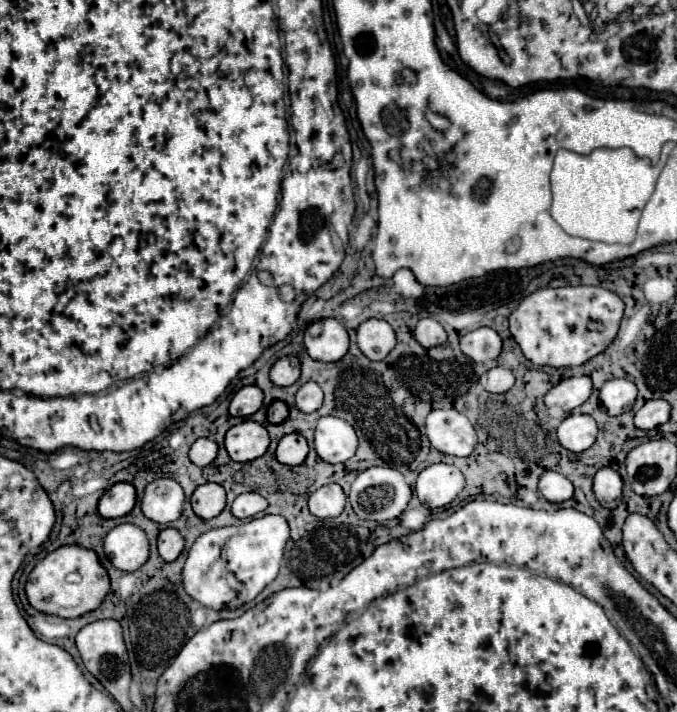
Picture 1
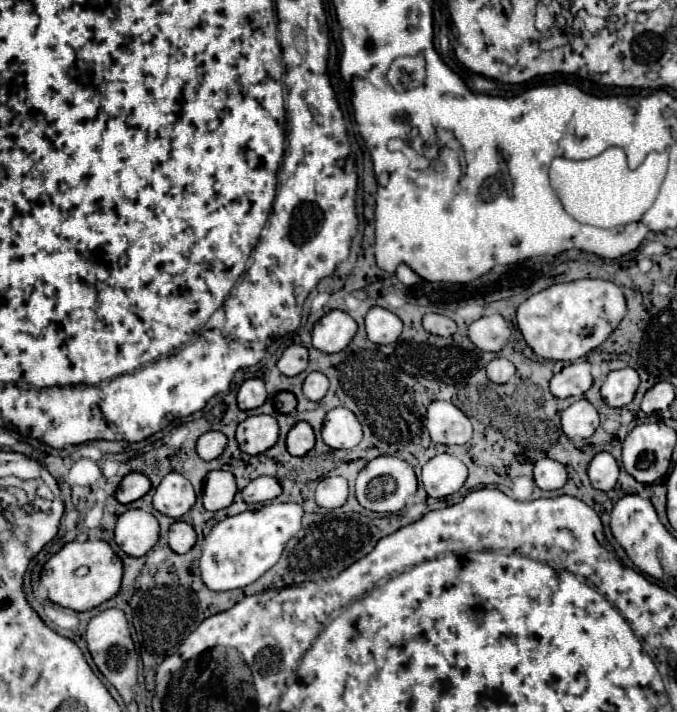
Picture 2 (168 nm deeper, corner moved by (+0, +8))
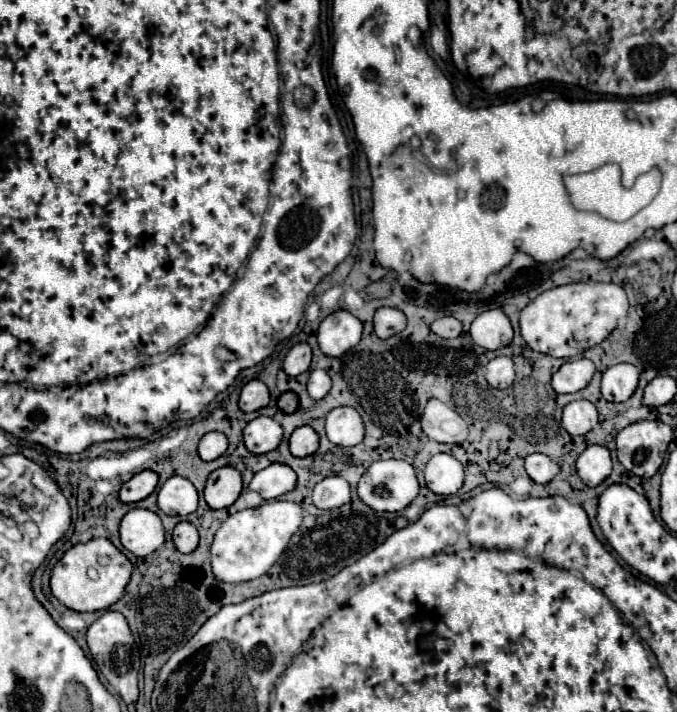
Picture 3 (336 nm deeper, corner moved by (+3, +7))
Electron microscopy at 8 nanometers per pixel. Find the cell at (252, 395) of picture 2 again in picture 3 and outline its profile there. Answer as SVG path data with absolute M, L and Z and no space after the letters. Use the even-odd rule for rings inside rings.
M249 381L239 395L239 409L241 411L257 411L269 403L269 391L261 381Z

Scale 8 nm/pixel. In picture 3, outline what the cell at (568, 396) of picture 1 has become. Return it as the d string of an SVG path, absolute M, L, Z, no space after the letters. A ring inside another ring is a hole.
M575 359L567 361L559 367L559 371L551 379L551 387L557 393L575 393L589 385L595 373L595 365L589 359Z

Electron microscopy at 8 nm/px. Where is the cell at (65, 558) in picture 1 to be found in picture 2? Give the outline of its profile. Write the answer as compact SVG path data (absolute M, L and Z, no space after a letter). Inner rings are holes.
M86 540L86 542L70 542L60 552L56 552L42 570L42 584L48 590L48 598L64 608L84 612L100 606L102 602L114 598L120 590L122 582L122 560L116 556L112 546L104 540ZM88 566L90 574L80 578L76 576L76 568Z

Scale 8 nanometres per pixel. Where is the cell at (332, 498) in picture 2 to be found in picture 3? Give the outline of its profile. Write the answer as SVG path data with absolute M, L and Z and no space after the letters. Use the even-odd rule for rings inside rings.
M337 475L325 477L313 489L313 505L317 509L335 509L349 503L349 499L351 499L349 483Z

